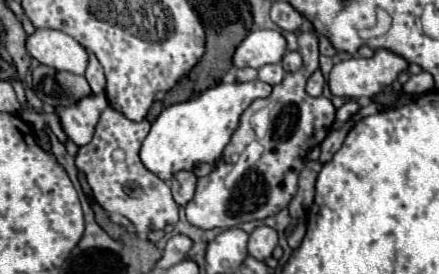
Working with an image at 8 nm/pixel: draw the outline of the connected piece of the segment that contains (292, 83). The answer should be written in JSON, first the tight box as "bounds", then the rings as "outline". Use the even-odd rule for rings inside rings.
{"bounds":[187,29,335,229],"outline":[[[315,29],[299,33],[299,47],[303,57],[303,69],[295,73],[287,73],[285,79],[273,87],[273,93],[267,99],[255,101],[241,117],[241,127],[225,147],[217,167],[211,175],[201,177],[197,181],[195,197],[187,203],[187,221],[199,229],[229,229],[239,227],[247,221],[265,219],[277,215],[283,207],[289,205],[291,197],[297,191],[297,177],[305,165],[307,153],[311,147],[319,145],[331,131],[335,119],[335,107],[327,97],[311,97],[305,93],[305,83],[319,69],[319,33]],[[257,111],[267,111],[271,119],[271,129],[259,137],[253,127],[253,115]],[[259,141],[263,145],[263,153],[257,163],[253,163],[237,181],[235,185],[227,185],[227,177],[231,175],[233,167],[237,165],[239,157],[251,145]]]}

